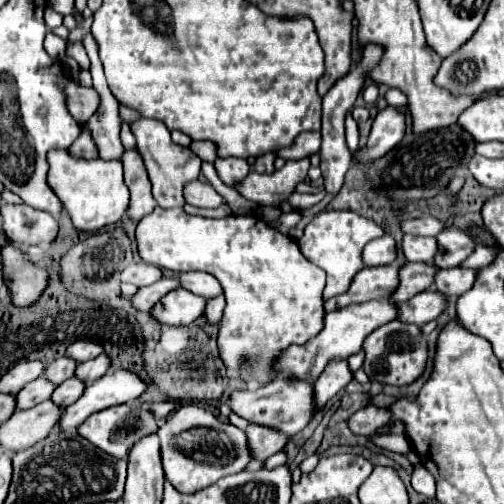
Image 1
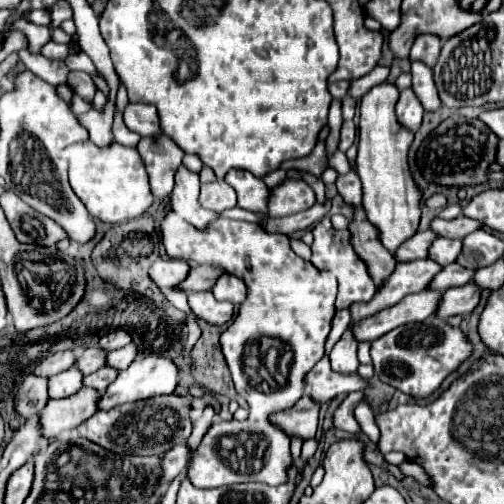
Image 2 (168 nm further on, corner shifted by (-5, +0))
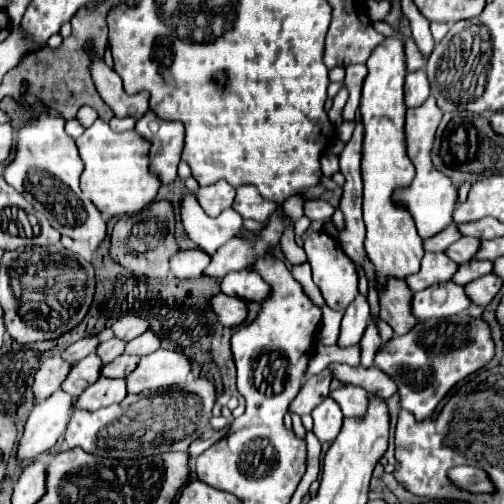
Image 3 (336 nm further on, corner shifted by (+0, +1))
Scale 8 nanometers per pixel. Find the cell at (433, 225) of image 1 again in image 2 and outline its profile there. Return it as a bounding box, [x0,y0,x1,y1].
[432,215,484,239]

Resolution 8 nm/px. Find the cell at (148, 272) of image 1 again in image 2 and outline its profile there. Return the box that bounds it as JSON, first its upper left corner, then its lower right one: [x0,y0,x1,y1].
[150,259,190,287]

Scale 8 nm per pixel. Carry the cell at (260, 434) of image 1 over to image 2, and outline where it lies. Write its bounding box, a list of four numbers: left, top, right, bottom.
[274,395,320,439]

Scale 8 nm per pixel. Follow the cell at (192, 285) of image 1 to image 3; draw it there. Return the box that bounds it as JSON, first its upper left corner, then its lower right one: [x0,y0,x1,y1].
[221,270,269,302]

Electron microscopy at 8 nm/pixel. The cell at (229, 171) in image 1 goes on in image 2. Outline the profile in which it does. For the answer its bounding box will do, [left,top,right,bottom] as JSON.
[226,171,270,215]

